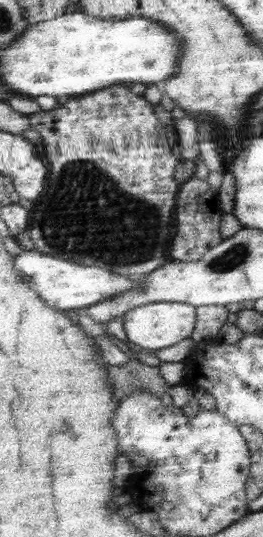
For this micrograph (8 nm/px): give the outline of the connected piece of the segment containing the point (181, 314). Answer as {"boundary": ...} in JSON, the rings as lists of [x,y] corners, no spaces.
{"boundary":[[[158,301],[130,309],[124,321],[129,341],[142,349],[156,352],[180,344],[185,338],[192,338],[197,327],[197,307],[184,303]]]}

